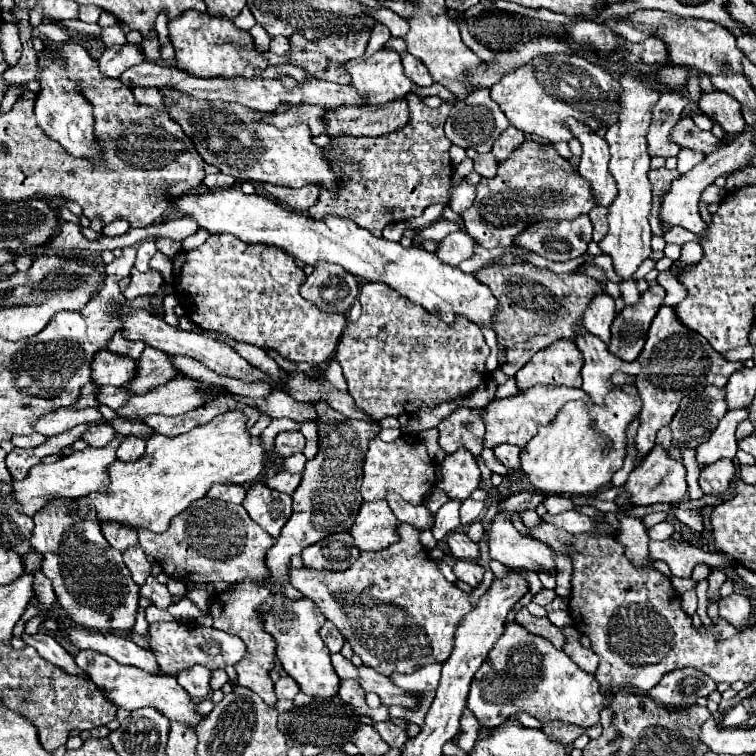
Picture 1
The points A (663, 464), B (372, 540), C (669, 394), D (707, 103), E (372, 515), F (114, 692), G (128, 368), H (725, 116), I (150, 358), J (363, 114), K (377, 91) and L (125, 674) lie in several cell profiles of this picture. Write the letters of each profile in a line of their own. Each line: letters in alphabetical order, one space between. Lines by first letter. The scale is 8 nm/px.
A
B E
C
D H
F L
G
I
J
K

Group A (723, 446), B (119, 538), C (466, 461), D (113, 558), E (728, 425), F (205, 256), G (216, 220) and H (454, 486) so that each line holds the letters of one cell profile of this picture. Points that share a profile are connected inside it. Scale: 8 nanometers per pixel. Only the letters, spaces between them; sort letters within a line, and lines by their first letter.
A E
B
C H
D
F
G

